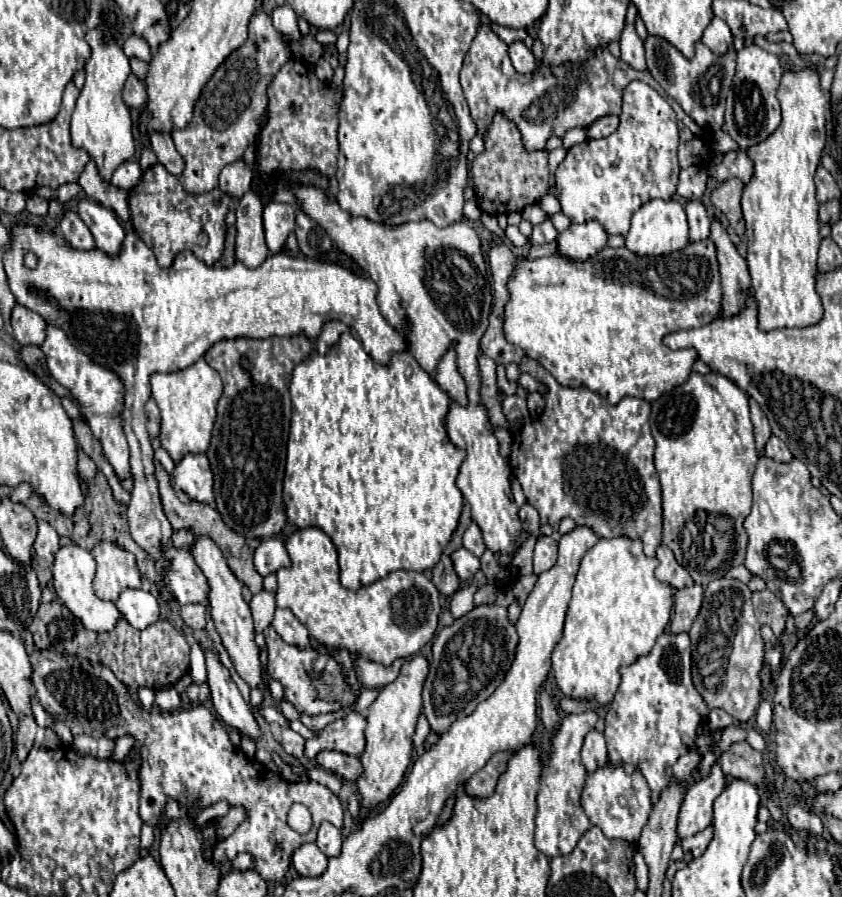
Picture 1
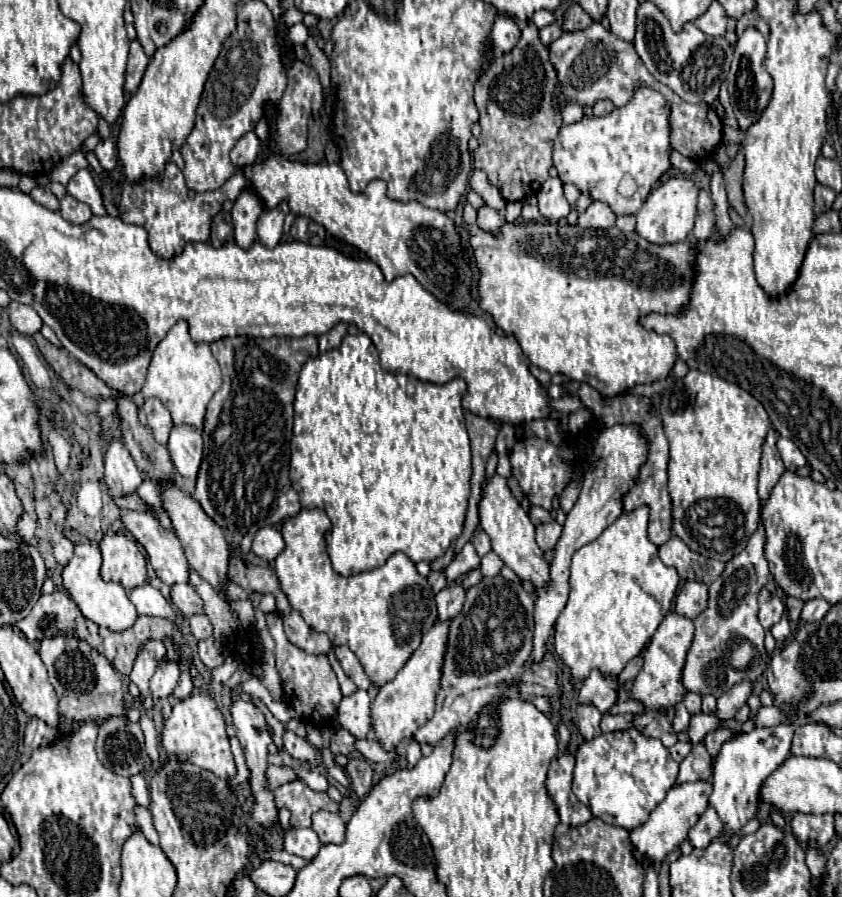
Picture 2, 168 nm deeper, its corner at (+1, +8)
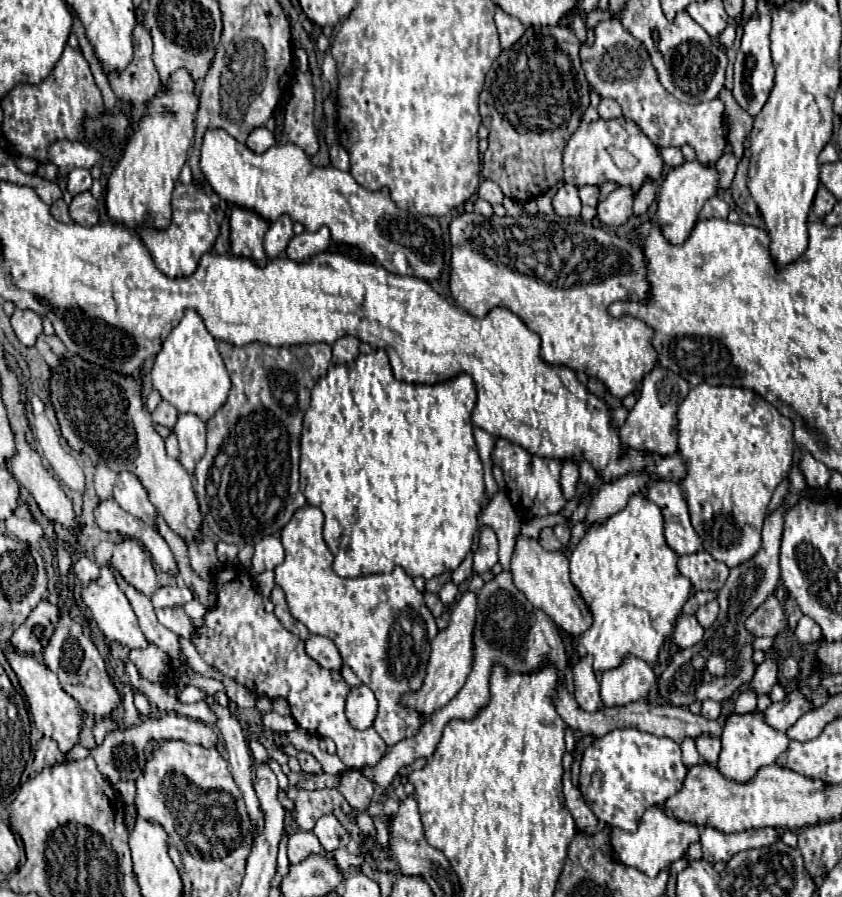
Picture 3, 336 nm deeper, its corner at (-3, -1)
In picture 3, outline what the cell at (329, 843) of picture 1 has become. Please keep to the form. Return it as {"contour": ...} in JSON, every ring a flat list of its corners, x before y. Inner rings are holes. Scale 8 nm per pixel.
{"contour":[[334,815,320,817,320,821,314,825,314,835,320,839,320,843,326,851,346,849,348,841,350,841,348,831,340,825,340,821]]}

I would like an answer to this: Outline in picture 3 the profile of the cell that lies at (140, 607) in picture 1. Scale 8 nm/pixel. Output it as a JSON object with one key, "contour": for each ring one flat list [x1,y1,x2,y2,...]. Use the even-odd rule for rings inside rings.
{"contour":[[166,607,166,609,156,609,156,617,158,621,168,627,172,633,176,633,178,637,184,637,188,641,192,641,194,637,194,625,190,621,190,617,186,615,186,611,182,607]]}

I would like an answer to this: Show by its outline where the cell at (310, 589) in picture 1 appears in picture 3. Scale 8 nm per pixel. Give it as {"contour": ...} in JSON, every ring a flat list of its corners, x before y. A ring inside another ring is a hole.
{"contour":[[304,505,282,529,286,559,274,569,276,585,286,593,294,619,304,623,310,633,328,637,336,643,344,663,348,663,360,681,372,689,378,701,376,733,388,747,412,737,424,717,400,705,402,693,416,691,422,685,430,655,430,643,438,635,434,615,424,603,424,595,414,587,412,577,396,567,392,573,366,575,356,579,338,577,332,571,332,553,322,539,324,515,320,509]]}

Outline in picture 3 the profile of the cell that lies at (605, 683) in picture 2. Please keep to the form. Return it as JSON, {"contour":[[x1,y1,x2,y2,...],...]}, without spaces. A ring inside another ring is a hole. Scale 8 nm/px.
{"contour":[[626,657,620,669,610,669,602,675,600,695,606,707,622,707,632,701,646,699,654,685,654,669,636,657]]}

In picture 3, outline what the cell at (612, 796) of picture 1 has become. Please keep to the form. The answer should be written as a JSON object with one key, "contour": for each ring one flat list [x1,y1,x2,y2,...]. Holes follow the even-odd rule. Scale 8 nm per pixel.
{"contour":[[626,727,594,739,584,749,578,789,600,823,636,831,648,807,662,805,682,789,686,773,688,769,680,761,680,745,668,737,656,737]]}

